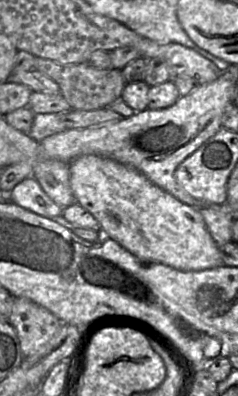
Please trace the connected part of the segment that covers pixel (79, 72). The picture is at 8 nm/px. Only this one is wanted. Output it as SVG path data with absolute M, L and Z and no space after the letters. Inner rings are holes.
M35 56L34 69L54 80L61 94L72 110L96 110L107 107L121 97L126 81L120 69L98 69L87 62L76 64L59 64L49 59Z

